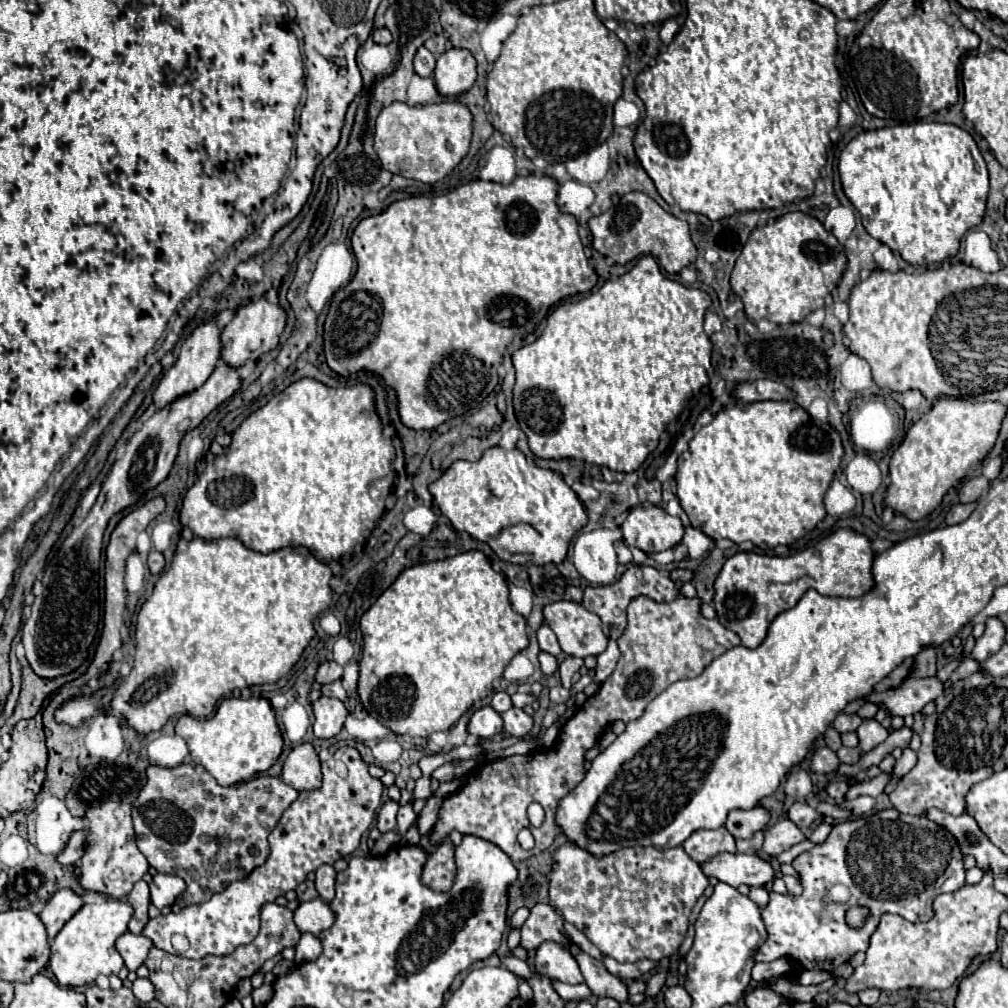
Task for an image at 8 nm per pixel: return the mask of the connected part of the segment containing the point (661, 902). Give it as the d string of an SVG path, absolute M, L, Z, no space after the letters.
M566 841L552 853L552 871L548 873L550 903L604 955L610 955L616 961L660 961L670 957L672 951L682 945L688 931L690 911L706 887L708 877L702 873L700 865L684 853L682 847L668 851L656 847L628 847L604 857L596 857L576 843Z

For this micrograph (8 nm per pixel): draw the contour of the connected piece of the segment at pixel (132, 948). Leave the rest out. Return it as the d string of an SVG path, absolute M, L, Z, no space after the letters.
M126 931L122 937L118 937L118 941L116 941L116 949L118 949L118 953L124 957L124 963L126 963L126 967L130 969L130 971L136 971L142 963L144 963L144 959L146 959L146 955L148 955L148 951L150 951L150 947L152 947L154 943L148 939L148 937L144 937L144 935L134 935L134 933L130 933L130 931Z

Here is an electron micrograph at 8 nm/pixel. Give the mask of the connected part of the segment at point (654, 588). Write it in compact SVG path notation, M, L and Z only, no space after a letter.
M632 565L630 569L626 569L626 573L616 583L602 585L602 587L588 587L584 591L582 605L588 611L592 611L592 613L596 613L600 617L606 637L618 639L624 633L624 629L626 629L626 607L638 595L646 595L646 597L652 597L654 601L668 603L668 601L674 601L676 599L676 587L674 587L674 583L670 581L668 575L664 575L664 573L660 575L660 571L656 571L654 567L646 567L646 565L640 565L638 567L638 565Z

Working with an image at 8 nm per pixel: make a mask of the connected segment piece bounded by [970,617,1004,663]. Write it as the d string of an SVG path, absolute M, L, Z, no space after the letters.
M988 617L986 621L988 621L988 629L984 631L984 635L980 639L976 639L976 645L970 653L970 657L978 663L982 663L990 655L994 655L1004 645L1004 625L1000 625L1000 621L996 621L996 617Z

